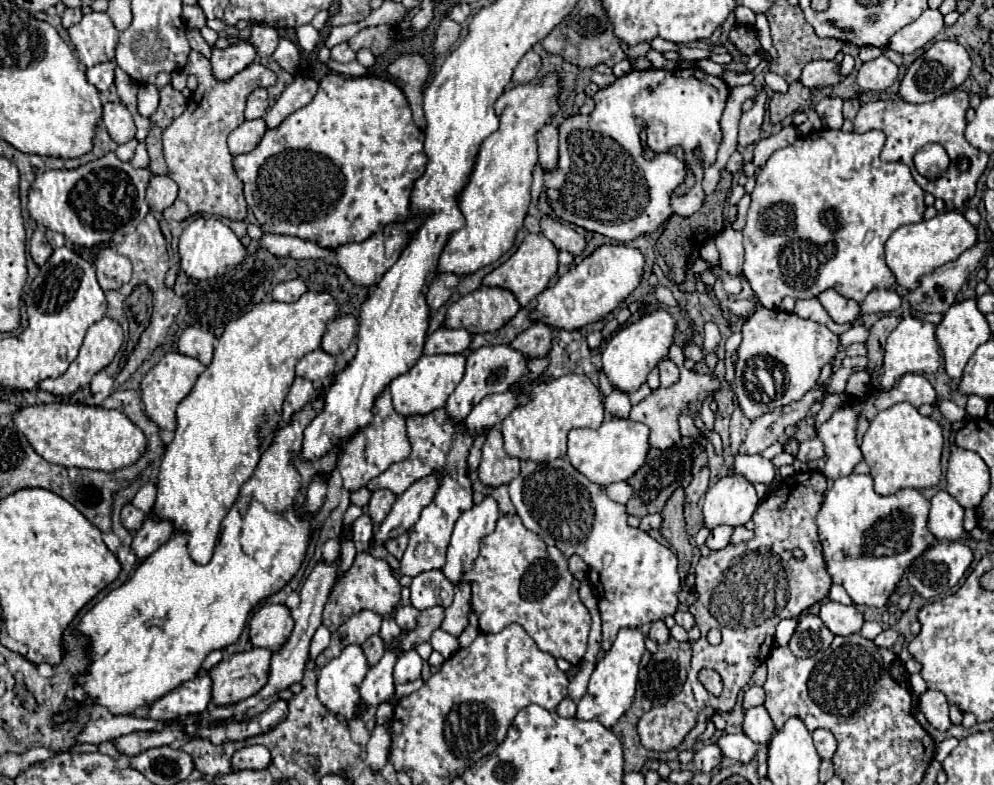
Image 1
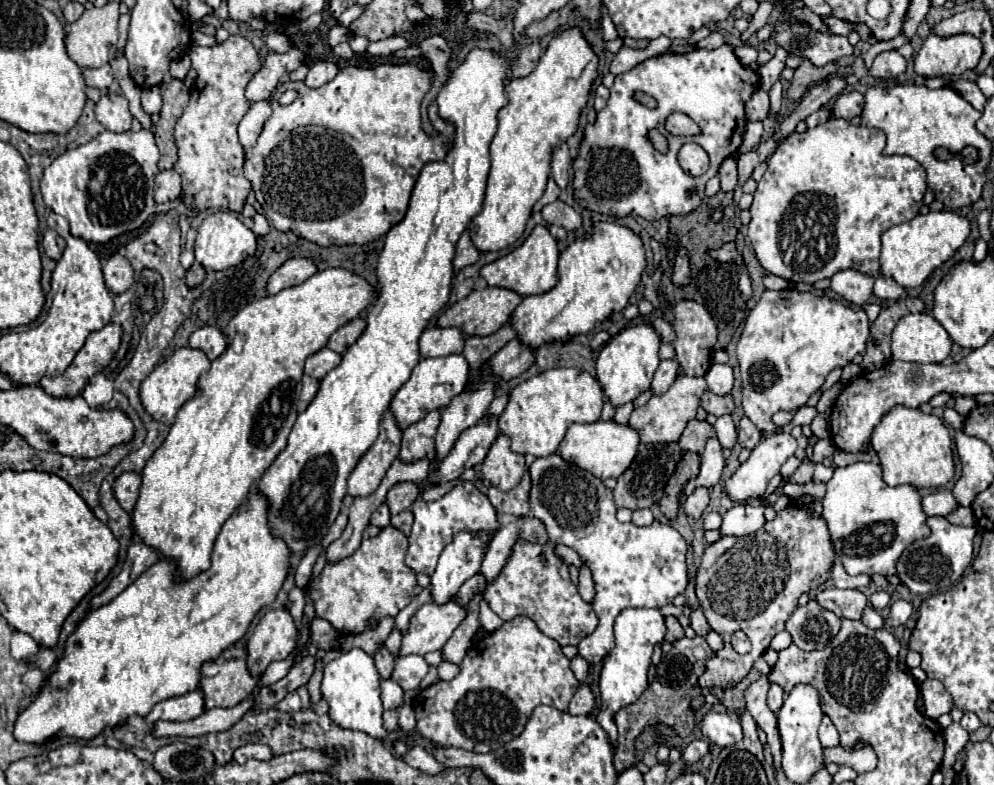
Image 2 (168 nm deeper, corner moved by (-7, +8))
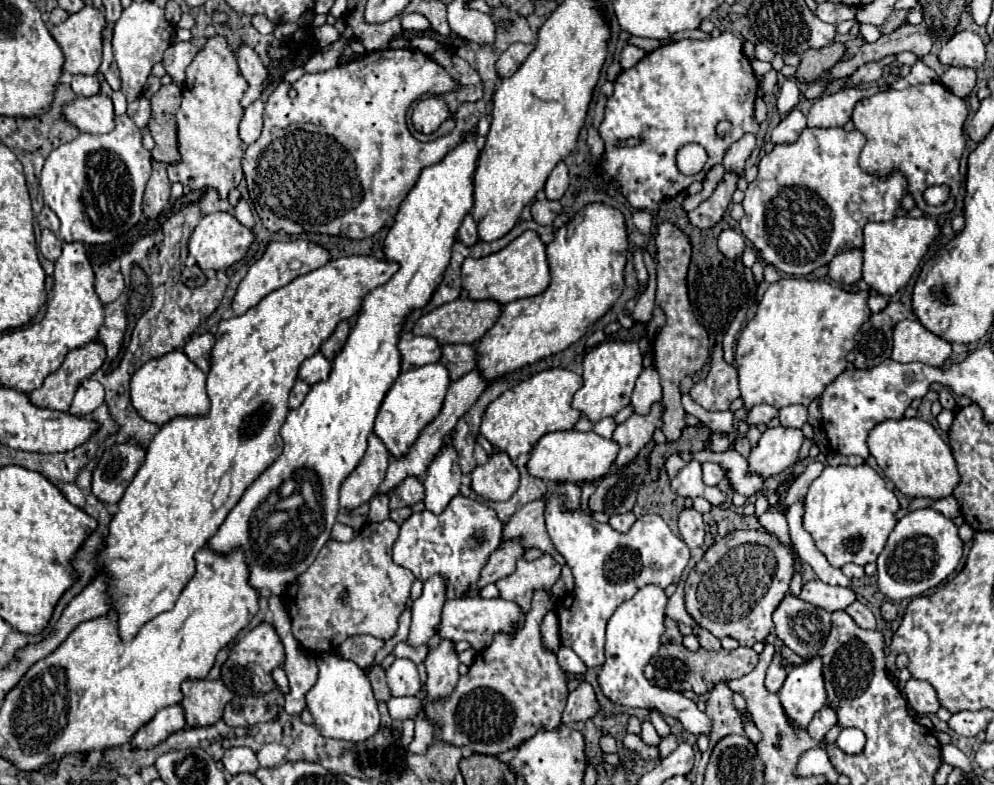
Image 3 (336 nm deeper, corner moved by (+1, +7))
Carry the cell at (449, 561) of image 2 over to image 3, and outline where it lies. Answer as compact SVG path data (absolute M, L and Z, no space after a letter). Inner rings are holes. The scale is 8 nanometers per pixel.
M444 575L430 577L424 583L422 595L412 603L412 625L408 635L410 645L424 645L432 635L436 635L444 601L446 601Z

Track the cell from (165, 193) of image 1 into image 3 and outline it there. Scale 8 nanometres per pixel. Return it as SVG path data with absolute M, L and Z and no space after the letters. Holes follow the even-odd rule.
M152 163L152 177L146 185L144 193L144 215L154 219L160 215L160 211L166 207L170 199L170 181L166 175L164 163Z

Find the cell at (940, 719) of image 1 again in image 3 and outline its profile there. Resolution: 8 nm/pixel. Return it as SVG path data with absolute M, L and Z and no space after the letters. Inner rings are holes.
M910 679L904 687L904 695L910 703L910 707L918 713L918 715L930 715L936 713L940 707L940 701L936 697L936 691L932 689L932 685L928 685L928 681L920 681L920 679Z

